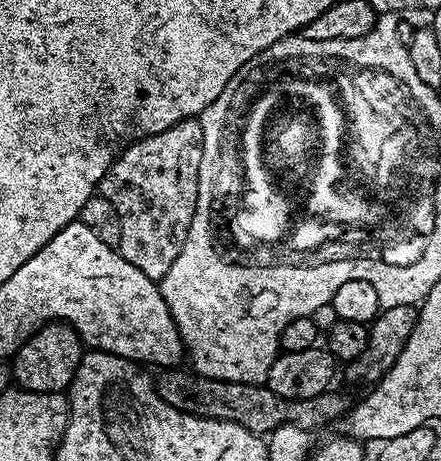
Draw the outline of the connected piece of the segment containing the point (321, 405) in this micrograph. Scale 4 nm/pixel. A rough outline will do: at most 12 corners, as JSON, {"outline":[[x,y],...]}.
{"outline":[[164,369],[164,401],[261,437],[309,433],[350,407],[335,389],[283,399],[260,383]]}

